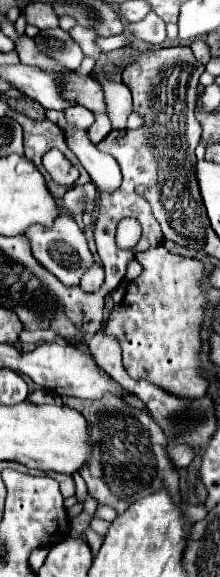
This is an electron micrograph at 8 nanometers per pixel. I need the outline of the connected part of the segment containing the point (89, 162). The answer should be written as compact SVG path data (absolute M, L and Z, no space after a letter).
M45 110L45 112L47 112L47 118L53 120L63 130L67 148L77 156L77 160L87 170L87 174L91 176L91 182L99 188L99 192L117 190L121 186L121 172L117 162L109 154L101 152L93 142L89 142L87 130L79 130L71 126L65 120L63 112L57 112L57 110Z

